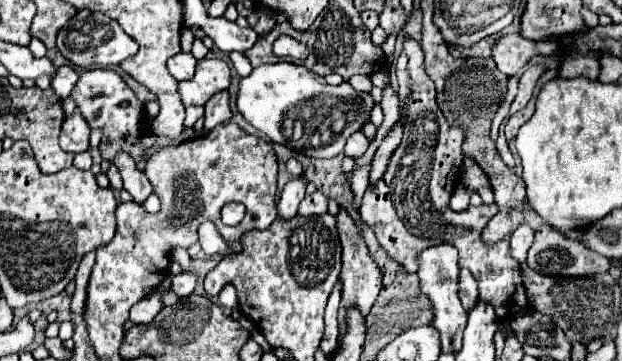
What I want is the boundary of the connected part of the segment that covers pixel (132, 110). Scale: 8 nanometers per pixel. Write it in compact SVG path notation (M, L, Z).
M93 69L87 71L79 77L77 85L71 91L71 99L75 101L79 113L85 117L85 121L89 123L91 129L101 129L101 143L99 143L99 151L101 157L109 163L115 161L117 153L127 153L135 163L145 161L145 145L141 143L141 139L151 133L147 123L147 113L143 109L143 103L135 97L135 93L123 83L123 79L111 71L111 69Z

